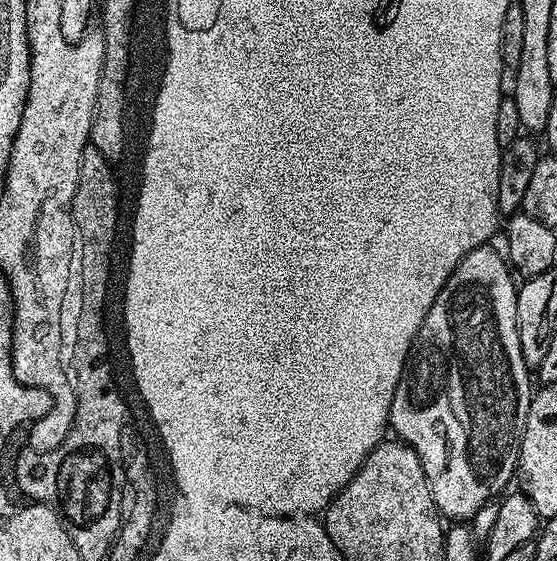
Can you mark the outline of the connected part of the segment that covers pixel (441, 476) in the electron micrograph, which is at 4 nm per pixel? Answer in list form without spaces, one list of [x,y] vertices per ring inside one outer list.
[[[493,245],[476,247],[471,249],[471,253],[467,253],[467,257],[463,257],[463,261],[459,261],[459,265],[455,265],[451,277],[447,277],[439,297],[435,297],[435,305],[431,305],[431,309],[419,329],[417,340],[414,341],[413,349],[409,352],[409,362],[405,365],[405,372],[401,374],[401,380],[395,389],[395,397],[391,401],[391,409],[389,410],[389,427],[392,434],[401,442],[408,443],[410,447],[415,449],[415,453],[423,465],[423,473],[427,477],[427,485],[431,489],[431,497],[435,501],[438,512],[446,520],[453,519],[449,521],[473,520],[475,513],[479,513],[479,509],[483,509],[483,505],[494,502],[506,490],[504,487],[509,482],[511,484],[514,482],[521,438],[527,421],[527,409],[531,398],[531,386],[529,387],[531,371],[523,361],[523,349],[519,349],[519,329],[517,328],[518,284],[513,283],[514,276],[511,274],[506,256],[500,250],[498,251],[493,248]]]

